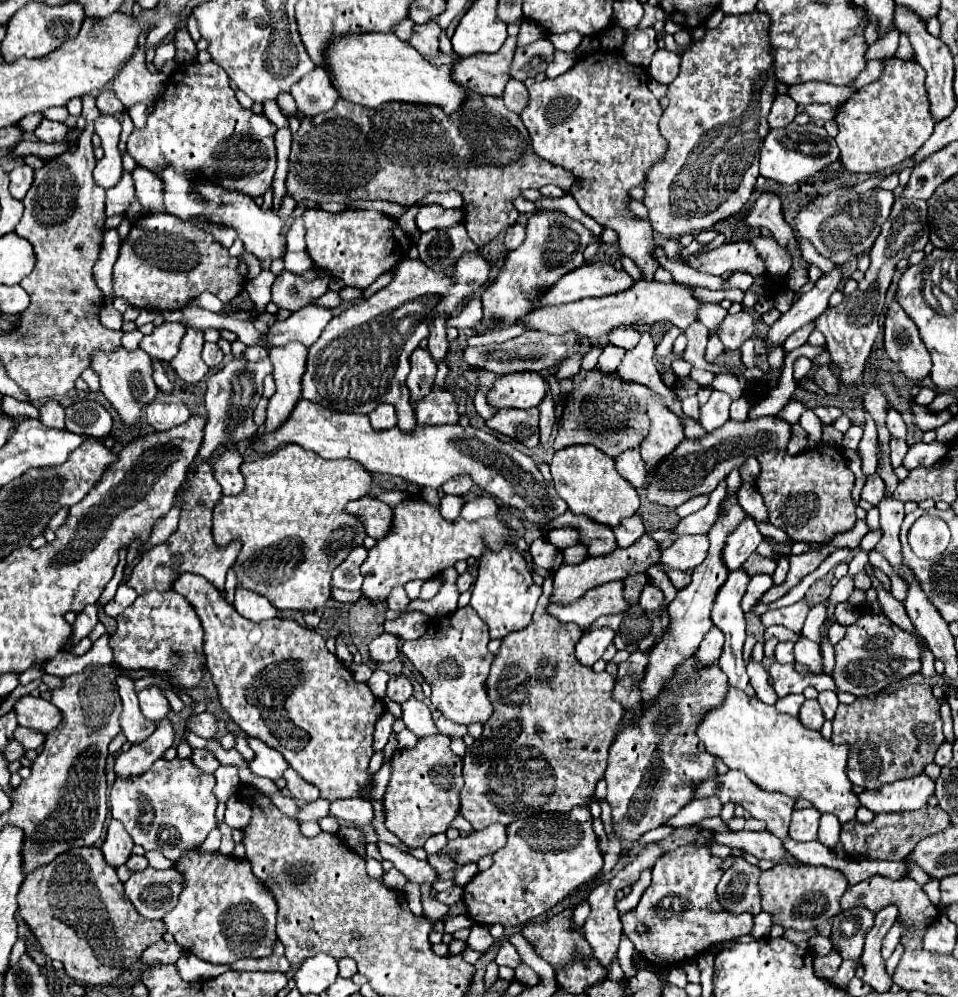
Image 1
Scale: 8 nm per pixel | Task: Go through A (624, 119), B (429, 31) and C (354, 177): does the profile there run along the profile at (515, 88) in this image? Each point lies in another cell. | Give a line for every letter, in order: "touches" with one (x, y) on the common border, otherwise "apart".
A: touches (528, 101)
B: apart
C: touches (509, 108)

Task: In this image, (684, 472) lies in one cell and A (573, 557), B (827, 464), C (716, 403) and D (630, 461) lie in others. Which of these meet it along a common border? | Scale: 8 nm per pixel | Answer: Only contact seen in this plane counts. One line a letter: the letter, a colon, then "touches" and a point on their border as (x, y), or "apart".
A: apart
B: touches (770, 450)
C: touches (719, 426)
D: touches (648, 482)

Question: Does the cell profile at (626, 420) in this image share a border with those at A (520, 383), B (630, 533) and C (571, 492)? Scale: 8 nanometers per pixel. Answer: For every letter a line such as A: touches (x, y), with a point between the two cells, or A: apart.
A: apart
B: apart
C: touches (590, 444)

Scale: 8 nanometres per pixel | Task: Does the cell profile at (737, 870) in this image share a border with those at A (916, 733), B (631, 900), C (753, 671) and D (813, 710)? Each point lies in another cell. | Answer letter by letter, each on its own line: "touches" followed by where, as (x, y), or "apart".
A: apart
B: apart
C: apart
D: apart

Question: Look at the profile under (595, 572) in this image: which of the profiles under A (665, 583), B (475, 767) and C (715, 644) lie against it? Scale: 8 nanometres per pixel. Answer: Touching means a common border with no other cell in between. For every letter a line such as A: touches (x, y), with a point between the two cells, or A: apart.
A: touches (652, 565)
B: touches (551, 589)
C: apart

